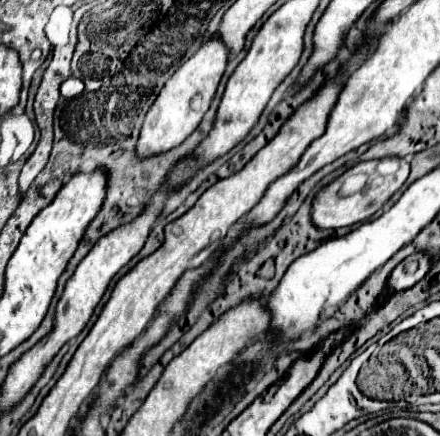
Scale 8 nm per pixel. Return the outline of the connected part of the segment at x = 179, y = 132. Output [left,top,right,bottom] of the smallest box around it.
[135,38,227,160]

